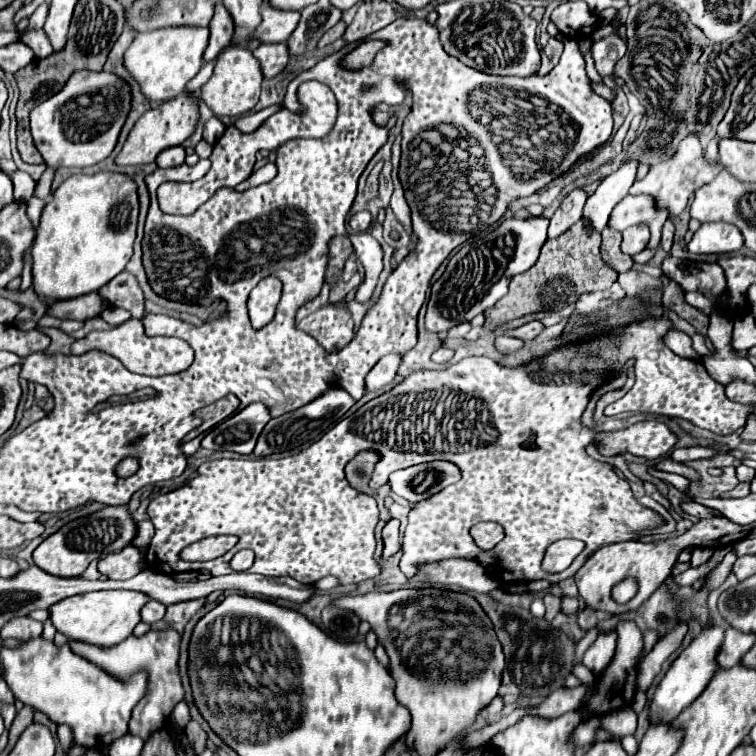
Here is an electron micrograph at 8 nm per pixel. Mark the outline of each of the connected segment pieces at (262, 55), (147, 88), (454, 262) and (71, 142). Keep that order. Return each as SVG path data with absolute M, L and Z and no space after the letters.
M281 43L281 45L259 45L253 55L259 59L261 63L261 69L263 69L263 75L267 79L275 77L277 73L281 73L289 61L289 49L287 49L287 43Z
M169 27L137 33L125 53L125 67L133 73L141 91L151 101L167 101L185 91L185 85L203 67L203 51L207 47L209 27Z
M547 217L529 219L503 219L491 235L479 235L467 241L447 265L447 271L431 289L431 299L427 303L425 327L435 333L449 331L461 321L471 321L475 315L493 307L505 293L513 275L525 273L533 267L539 251L547 239Z
M83 69L73 73L73 77L69 77L69 81L59 93L55 93L51 99L43 101L31 111L29 115L31 137L37 151L41 153L49 167L91 167L111 155L129 111L131 111L131 87L123 79L109 71L89 73L89 69Z

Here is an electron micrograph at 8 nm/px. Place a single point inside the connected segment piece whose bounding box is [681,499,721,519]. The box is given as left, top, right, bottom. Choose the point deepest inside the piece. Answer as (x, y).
(695, 509)

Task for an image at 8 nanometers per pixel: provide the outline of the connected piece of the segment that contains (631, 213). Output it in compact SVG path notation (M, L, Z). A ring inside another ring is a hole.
M627 195L611 213L609 225L617 231L627 229L631 225L647 223L651 232L648 249L657 248L660 245L661 227L667 221L669 213L665 213L657 201L649 195Z

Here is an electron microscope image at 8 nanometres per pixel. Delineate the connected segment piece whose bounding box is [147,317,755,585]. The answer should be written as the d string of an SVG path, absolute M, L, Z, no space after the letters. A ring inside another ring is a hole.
M647 317L647 319L643 319L643 321L633 321L633 323L619 325L619 327L615 327L615 331L597 333L597 335L591 337L591 339L579 339L579 341L569 343L569 345L565 345L565 347L557 347L557 349L553 349L549 355L543 355L543 357L539 357L539 359L533 359L533 361L529 361L529 363L525 363L525 365L521 365L521 367L513 367L513 369L511 369L511 367L503 367L503 365L499 365L497 361L493 361L493 359L489 359L489 357L467 357L467 359L463 359L463 361L451 365L451 369L443 369L443 371L419 371L419 373L409 375L409 377L403 379L399 385L395 385L391 391L387 391L387 393L383 393L383 395L371 399L371 401L365 403L361 409L357 409L352 416L343 419L343 421L339 421L333 429L327 431L318 441L296 454L287 453L287 456L279 457L278 459L271 455L266 457L255 457L250 454L241 456L241 459L213 459L213 461L205 461L205 463L199 465L197 477L195 477L195 479L191 479L187 485L183 485L183 487L179 487L179 489L175 489L175 491L157 495L157 497L149 503L147 513L149 513L151 523L155 525L155 535L153 535L153 539L151 539L151 543L149 543L149 549L147 549L147 565L149 565L149 569L161 571L161 573L179 573L179 571L209 569L211 575L225 575L225 573L231 573L229 559L231 559L239 549L253 549L253 551L255 551L255 563L253 563L253 567L249 569L251 573L261 573L261 575L269 575L269 577L289 575L289 577L297 579L299 583L307 583L307 585L311 585L311 583L315 583L315 581L319 581L321 577L327 577L327 575L339 577L343 585L347 585L347 583L359 583L359 581L377 577L377 575L381 573L381 565L379 565L377 559L373 559L373 555L375 555L375 545L377 545L377 543L375 543L375 527L377 527L377 521L379 521L379 509L377 509L377 503L375 503L373 497L361 497L361 493L359 493L357 489L349 487L344 472L345 465L347 465L359 451L375 451L375 453L379 453L381 457L389 457L389 461L381 461L381 459L379 459L379 463L377 463L377 467L375 467L375 475L372 476L369 482L369 486L372 489L378 489L385 485L385 483L388 483L389 473L393 473L393 471L397 471L397 469L401 469L401 467L417 465L417 463L427 463L427 461L443 459L443 461L455 463L455 465L461 469L461 479L459 479L455 485L451 485L451 487L439 491L437 495L432 495L427 499L423 499L423 501L414 505L409 512L407 529L405 529L405 535L403 535L403 557L401 557L401 563L399 563L401 571L407 578L411 578L417 573L419 563L439 561L439 559L447 559L447 557L465 557L465 559L475 560L481 563L481 565L491 573L491 577L497 579L497 581L501 581L501 583L519 583L519 581L547 579L547 581L551 581L551 583L557 585L557 583L561 583L561 581L573 577L573 575L583 567L583 563L585 563L599 547L609 545L609 543L615 543L615 541L631 541L631 539L637 537L639 531L645 531L645 529L651 529L651 527L657 527L657 525L663 523L661 517L659 517L657 513L653 513L651 509L647 509L647 507L643 507L643 505L639 505L639 503L635 501L635 497L633 497L633 493L631 493L631 487L629 487L627 479L619 477L619 475L613 471L613 467L609 467L607 463L595 461L595 459L591 459L591 457L585 453L585 447L587 447L587 445L593 443L593 445L597 447L597 451L599 451L603 457L613 457L613 455L631 453L631 455L635 455L635 457L645 457L657 471L677 473L677 475L683 475L685 479L697 481L697 483L701 481L701 475L699 475L695 469L691 469L691 467L687 467L687 465L683 465L683 463L677 463L677 461L673 461L671 457L667 457L667 453L675 447L675 443L677 443L679 439L677 439L677 435L675 435L665 423L661 423L661 421L647 419L647 421L639 421L639 423L635 423L635 425L631 425L631 427L625 427L625 429L619 429L619 431L595 431L595 429L591 429L591 427L587 427L587 425L581 423L581 415L583 415L583 411L585 411L585 407L587 407L587 403L589 403L593 391L597 391L601 385L613 381L615 375L619 375L619 371L621 371L621 367L625 365L625 361L633 359L633 367L635 367L635 385L631 387L631 391L629 391L623 399L619 399L605 408L604 414L606 416L629 412L664 417L679 417L679 419L687 419L687 421L691 421L693 425L697 425L697 427L701 427L701 429L707 429L707 431L711 431L711 433L729 435L729 433L735 433L737 429L745 427L749 415L755 411L753 405L743 405L743 403L735 403L735 401L727 399L725 387L719 385L719 383L715 383L715 381L707 375L705 367L703 367L699 361L681 359L681 357L677 357L671 349L667 349L665 343L663 343L663 339L665 339L665 335L667 335L671 329L673 329L673 323L671 323L667 317L657 317L657 319ZM391 421L393 421L393 437L395 437L395 439L393 439L393 445L389 443L389 435L391 435L391 433L389 433L389 425L391 425ZM479 521L495 521L495 523L503 525L503 527L505 527L505 539L489 551L479 549L479 547L473 543L471 535L469 535L469 529L471 529L475 523L479 523ZM229 533L231 533L231 535L237 535L237 537L239 537L239 543L235 545L235 549L231 549L231 551L225 553L223 557L217 557L217 559L213 559L213 561L203 561L203 563L187 563L187 561L181 561L181 559L179 559L179 553L181 553L183 547L187 547L187 545L191 545L191 543L195 543L195 541L199 541L203 538L211 537L211 535L229 535ZM559 539L581 539L581 541L585 541L587 547L585 547L585 551L571 563L571 567L569 567L567 571L555 573L555 575L553 575L553 573L547 573L547 571L541 569L541 561L543 561L545 549L547 549L551 543L559 541Z

